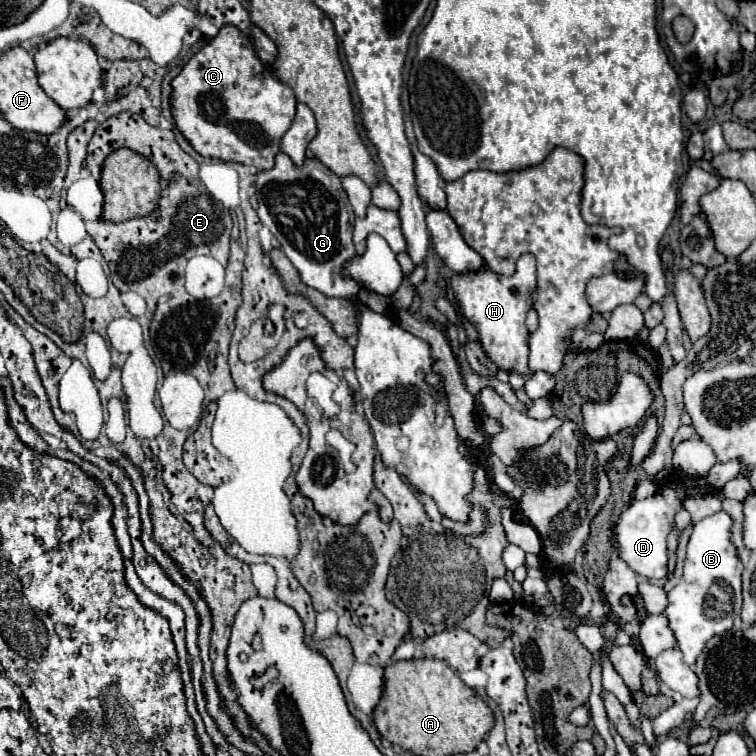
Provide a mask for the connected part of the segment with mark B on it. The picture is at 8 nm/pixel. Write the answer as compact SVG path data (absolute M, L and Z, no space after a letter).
M719 511L693 525L693 533L687 543L687 557L683 563L681 581L667 593L669 605L665 615L669 629L673 631L677 645L687 665L695 665L695 659L703 651L705 643L713 635L721 635L733 627L733 619L741 611L741 571L743 565L735 555L731 543L731 517Z

